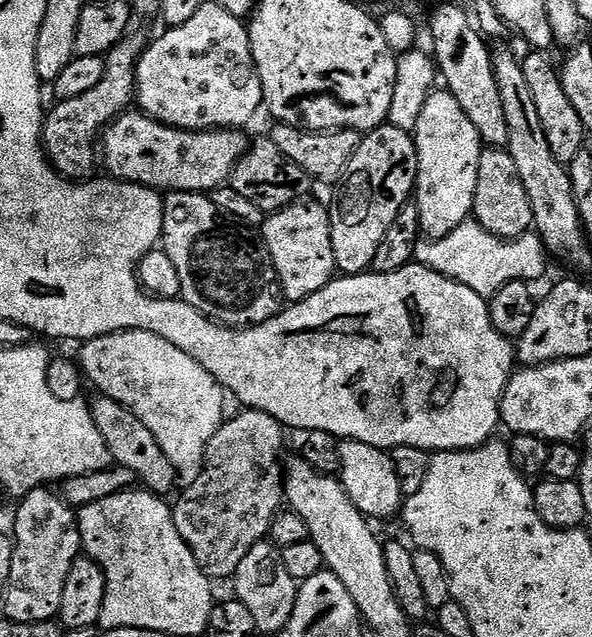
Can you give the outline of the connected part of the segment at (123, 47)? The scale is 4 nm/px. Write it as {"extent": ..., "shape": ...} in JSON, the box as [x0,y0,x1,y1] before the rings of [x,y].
{"extent":[42,35,148,182],"shape":[[[126,35],[112,51],[106,53],[104,78],[100,78],[99,84],[92,86],[92,90],[80,94],[80,98],[57,101],[53,105],[55,108],[45,113],[42,122],[42,151],[46,153],[51,167],[64,180],[86,182],[95,175],[94,163],[97,165],[100,160],[96,151],[96,141],[135,103],[134,87],[138,58],[142,55],[148,40],[147,37],[134,35]]]}

